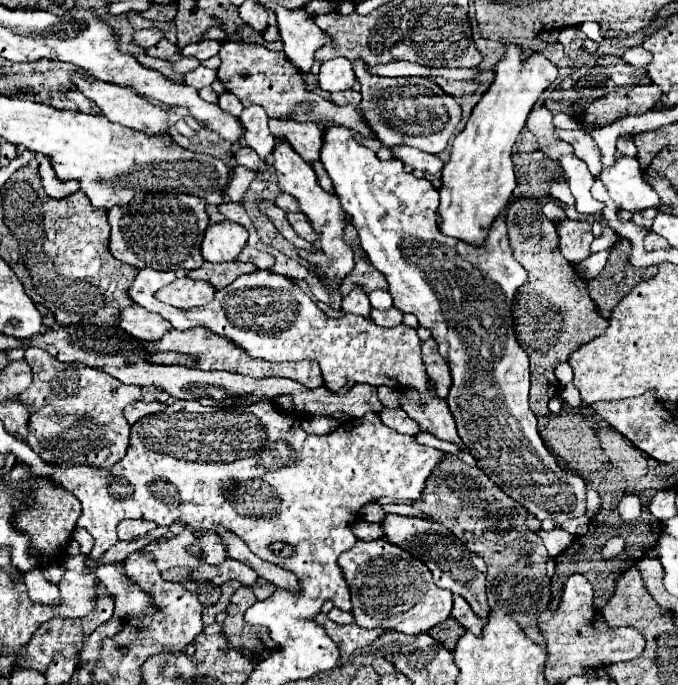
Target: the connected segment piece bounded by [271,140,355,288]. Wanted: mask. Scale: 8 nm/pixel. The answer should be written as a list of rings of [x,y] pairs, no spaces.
[[[277,140],[271,156],[273,156],[273,166],[275,166],[275,172],[279,178],[279,188],[285,194],[291,194],[299,200],[301,212],[307,214],[309,222],[313,222],[313,228],[319,234],[319,240],[313,244],[315,252],[299,250],[299,256],[303,256],[305,260],[309,260],[311,264],[315,264],[327,272],[327,282],[325,282],[327,288],[339,286],[341,278],[345,278],[353,270],[353,264],[355,264],[353,250],[343,242],[343,226],[345,226],[347,214],[339,206],[339,198],[335,198],[333,192],[325,192],[319,186],[311,164],[303,162],[303,158],[299,158],[299,154],[295,154],[295,150],[287,144],[287,140]]]

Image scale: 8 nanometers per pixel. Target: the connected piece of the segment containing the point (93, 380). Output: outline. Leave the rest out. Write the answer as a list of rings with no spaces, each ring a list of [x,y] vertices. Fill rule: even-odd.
[[[27,348],[25,360],[33,370],[31,386],[21,394],[31,410],[31,434],[29,446],[43,460],[67,466],[67,464],[93,464],[99,468],[113,466],[125,456],[129,446],[129,422],[123,408],[141,396],[139,386],[129,386],[103,370],[63,364],[41,348]]]

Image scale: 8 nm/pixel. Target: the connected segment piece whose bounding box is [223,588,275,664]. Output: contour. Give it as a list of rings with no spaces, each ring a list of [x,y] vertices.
[[[239,588],[227,608],[227,618],[223,622],[223,636],[227,644],[241,656],[249,658],[253,664],[265,660],[275,652],[275,644],[269,640],[269,630],[265,626],[247,626],[243,622],[243,612],[255,602],[255,594],[249,588]]]

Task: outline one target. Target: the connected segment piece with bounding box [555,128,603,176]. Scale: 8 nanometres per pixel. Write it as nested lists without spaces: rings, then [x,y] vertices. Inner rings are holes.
[[[557,128],[555,132],[557,132],[559,140],[565,140],[575,148],[575,154],[579,158],[583,158],[583,162],[587,162],[593,176],[597,176],[601,172],[601,168],[603,168],[601,166],[601,152],[599,152],[597,144],[593,142],[593,138],[589,134],[583,134],[583,130],[579,130],[579,128],[577,130],[561,130],[561,128]]]

